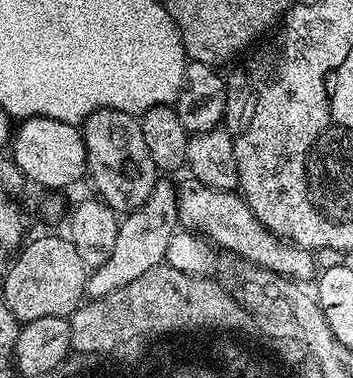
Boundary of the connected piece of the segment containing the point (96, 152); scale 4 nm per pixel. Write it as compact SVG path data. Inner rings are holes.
M115 108L97 109L85 118L81 130L87 151L86 170L93 179L98 198L119 215L142 206L159 179L159 170L143 139L140 120L132 113Z

